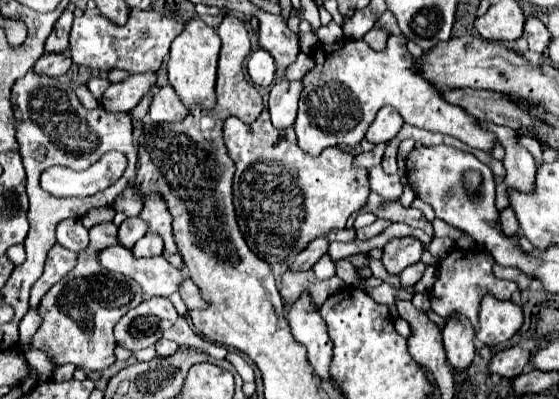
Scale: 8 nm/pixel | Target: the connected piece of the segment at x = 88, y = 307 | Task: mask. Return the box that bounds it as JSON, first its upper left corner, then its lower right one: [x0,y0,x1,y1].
[31,222,143,370]

